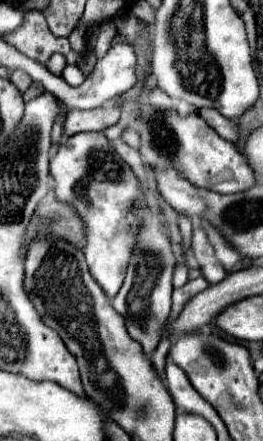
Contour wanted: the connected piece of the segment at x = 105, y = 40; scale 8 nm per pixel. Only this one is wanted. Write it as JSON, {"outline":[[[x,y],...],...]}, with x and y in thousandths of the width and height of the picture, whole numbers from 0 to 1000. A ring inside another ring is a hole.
{"outline":[[[403,50],[380,59],[380,82],[373,82],[373,95],[365,95],[365,132],[395,132],[418,113],[418,100],[426,100],[426,86],[441,82],[441,63],[426,50]]]}

